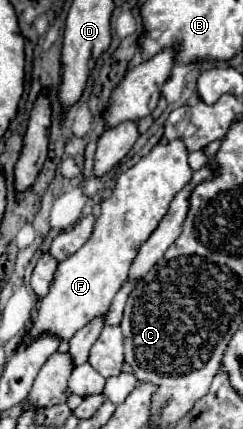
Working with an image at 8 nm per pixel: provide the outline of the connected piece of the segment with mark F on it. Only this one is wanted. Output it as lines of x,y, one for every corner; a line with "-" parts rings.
180,139
154,145
148,155
124,171
116,181
112,197
102,201
102,213
96,219
96,227
88,243
58,265
50,293
40,299
34,325
24,343
30,343
42,333
54,333
62,339
70,339
90,319
106,313
114,295
126,281
140,245
156,231
158,223
168,213
170,201
190,181
190,177
192,169
188,165
188,149

